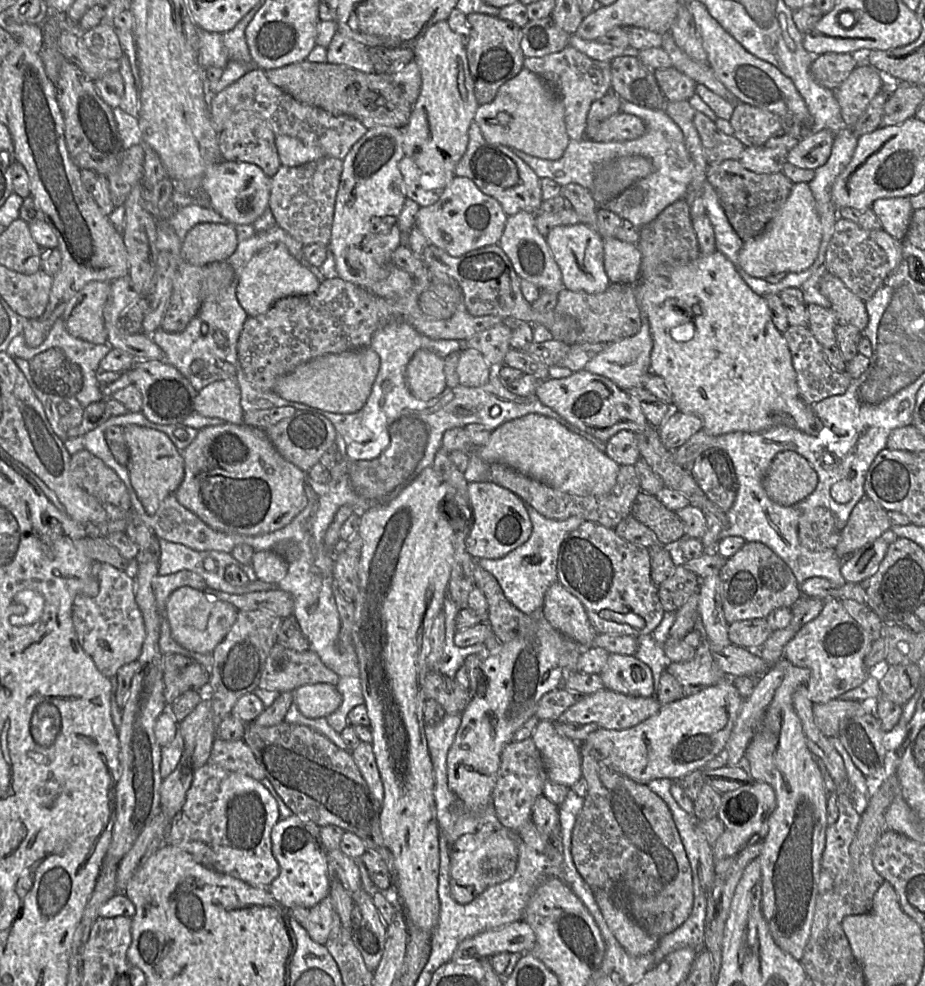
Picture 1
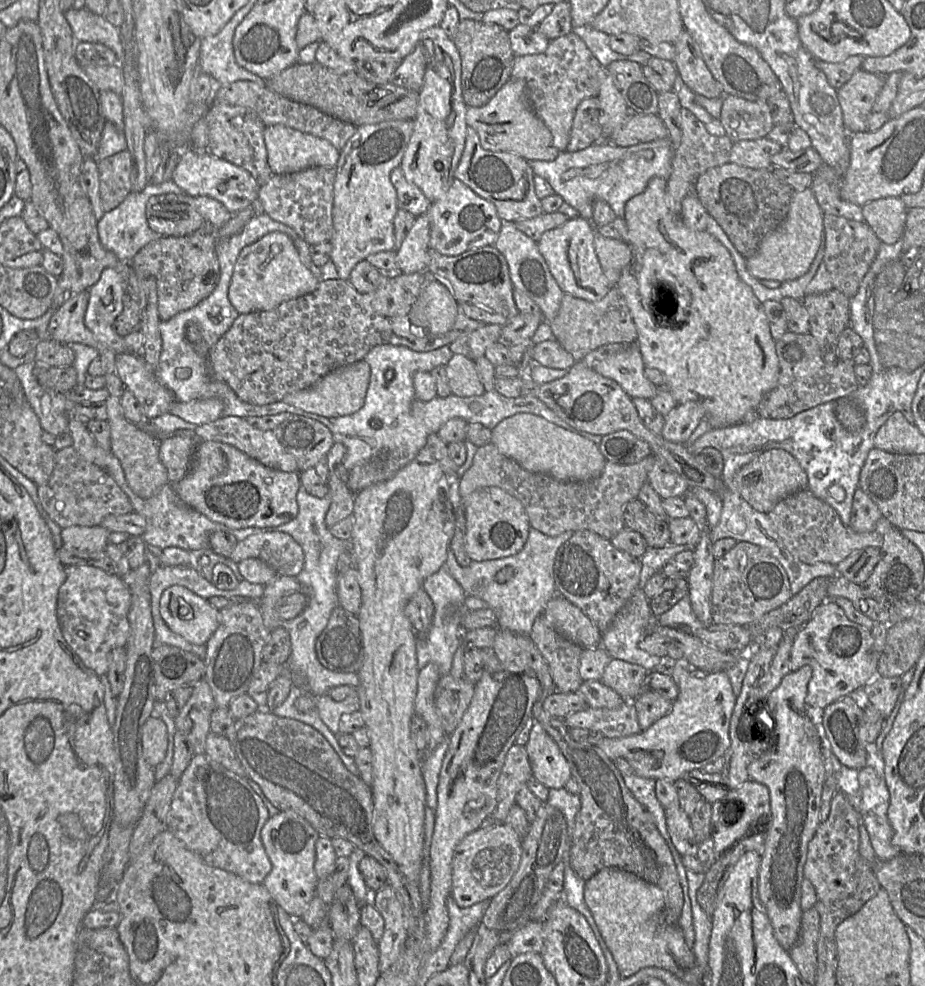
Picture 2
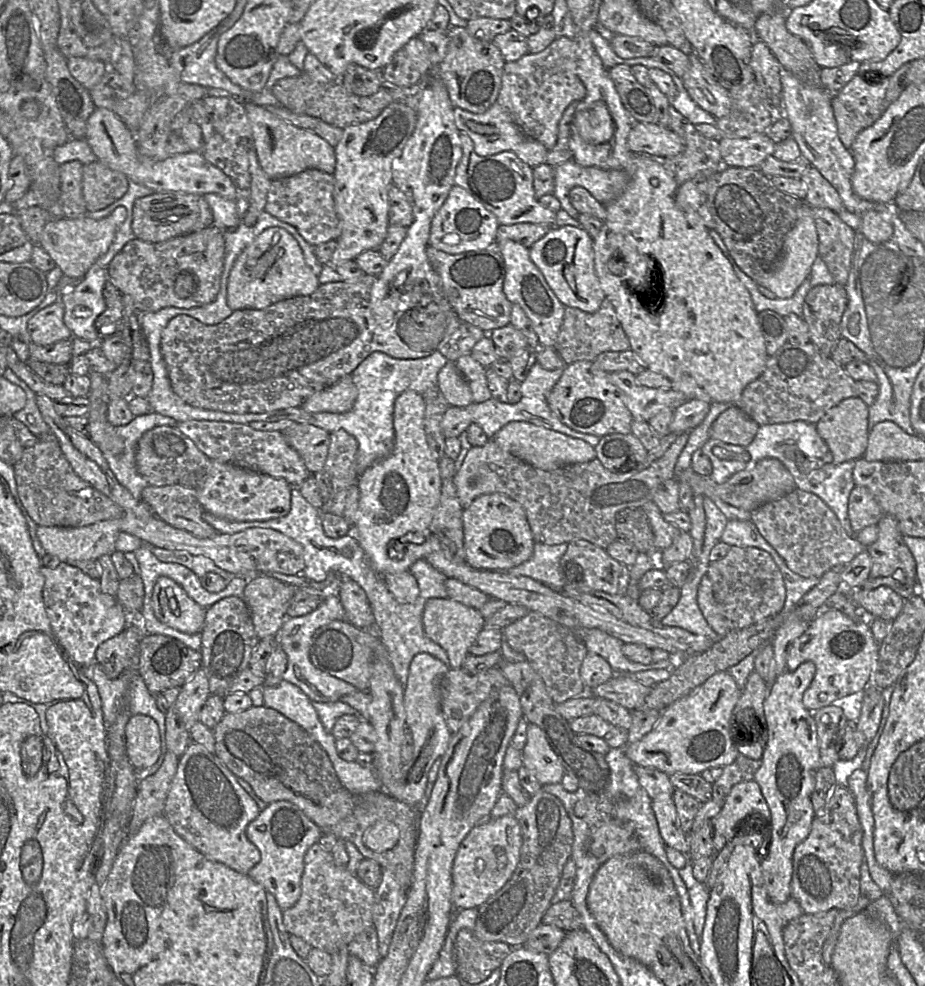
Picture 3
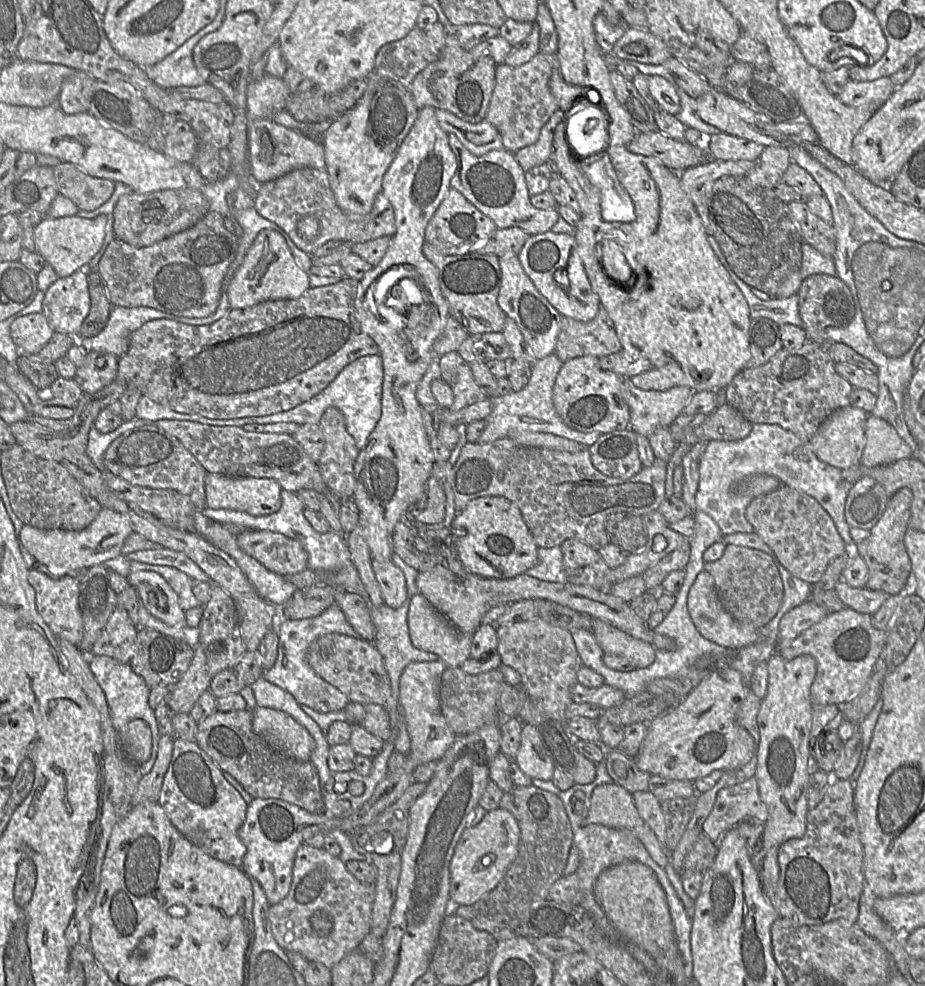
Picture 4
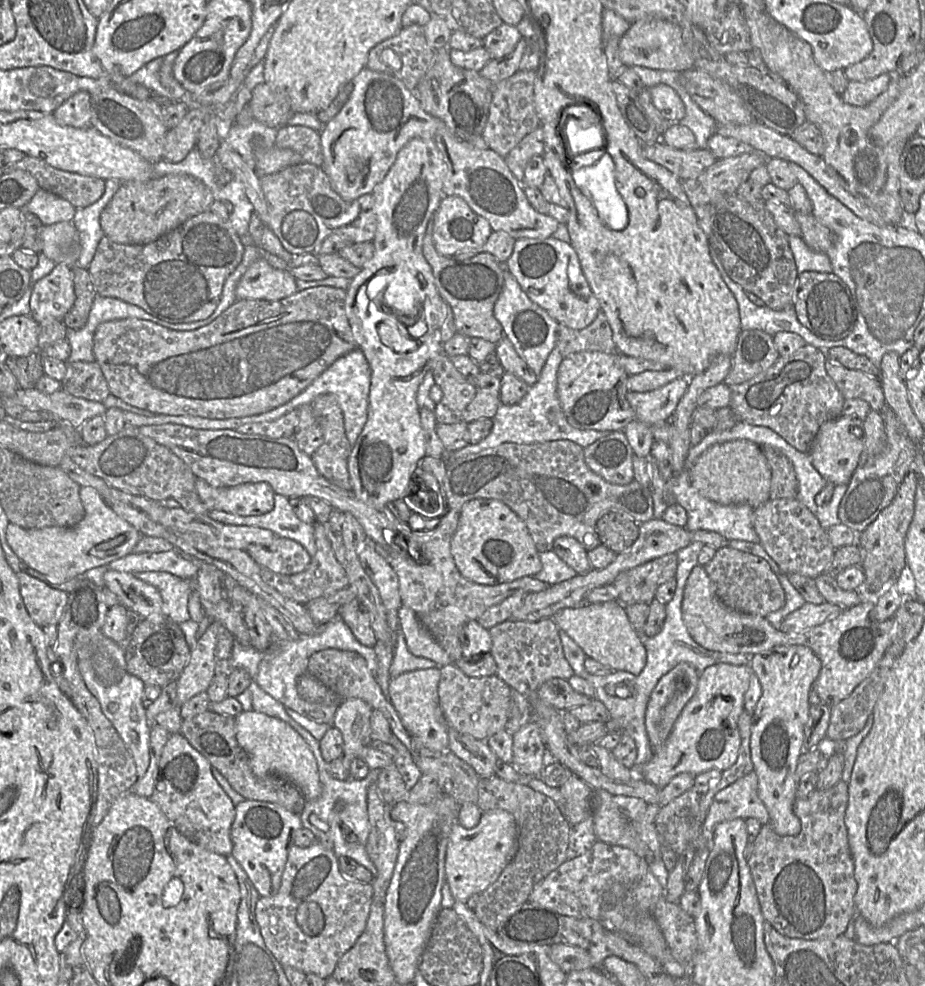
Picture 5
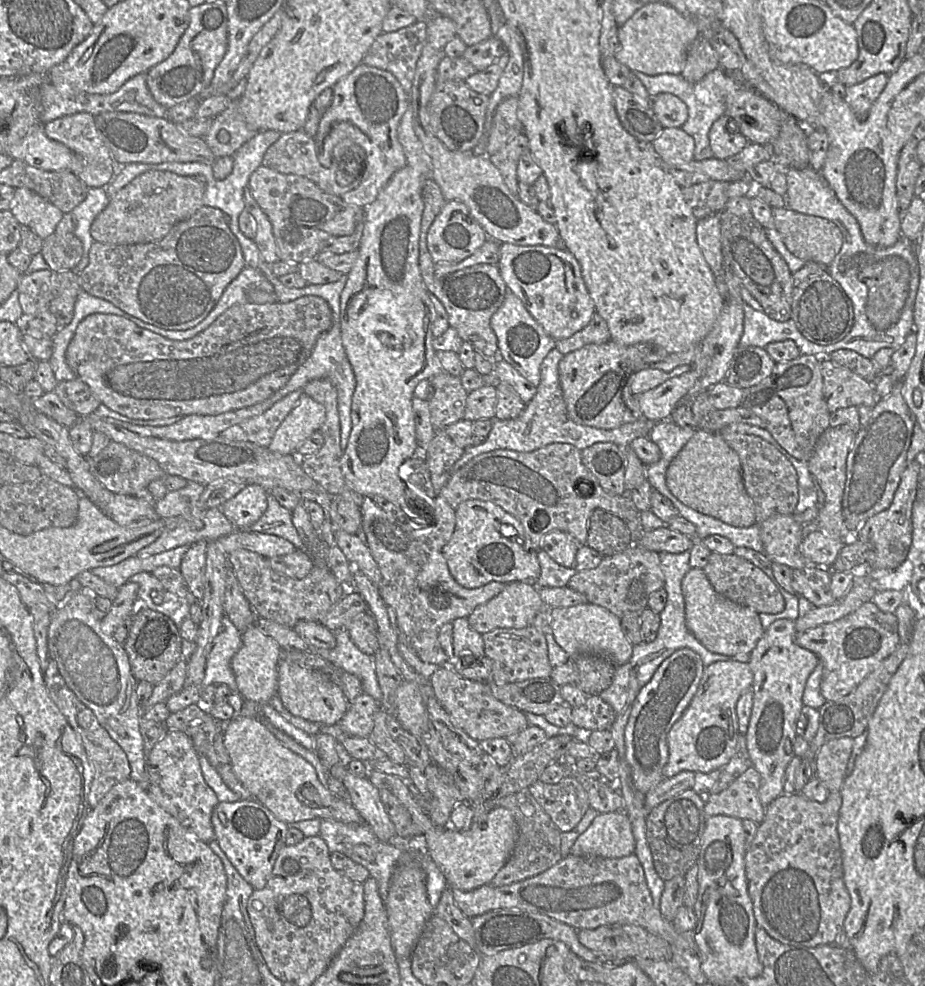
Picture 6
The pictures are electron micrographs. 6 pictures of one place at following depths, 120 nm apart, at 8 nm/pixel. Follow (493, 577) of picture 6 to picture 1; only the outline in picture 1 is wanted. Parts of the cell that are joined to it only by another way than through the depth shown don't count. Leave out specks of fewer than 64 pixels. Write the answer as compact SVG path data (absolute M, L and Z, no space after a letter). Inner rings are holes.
M479 481L468 483L468 494L474 522L465 545L474 560L502 558L529 539L532 523L526 504L515 493L490 481Z

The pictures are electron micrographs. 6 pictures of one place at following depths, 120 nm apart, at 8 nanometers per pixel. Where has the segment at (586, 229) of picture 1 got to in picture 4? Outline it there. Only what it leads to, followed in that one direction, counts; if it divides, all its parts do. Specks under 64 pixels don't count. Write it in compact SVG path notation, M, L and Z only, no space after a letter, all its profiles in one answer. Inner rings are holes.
M551 230L532 235L519 252L518 258L534 286L561 316L582 322L596 317L600 300L592 290L573 235L554 233Z

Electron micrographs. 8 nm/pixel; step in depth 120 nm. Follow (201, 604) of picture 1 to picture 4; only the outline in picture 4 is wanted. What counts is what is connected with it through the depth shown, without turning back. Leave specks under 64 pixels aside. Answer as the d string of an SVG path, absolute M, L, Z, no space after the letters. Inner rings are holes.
M131 571L127 581L154 617L170 626L184 625L185 611L179 605L178 595L160 574Z

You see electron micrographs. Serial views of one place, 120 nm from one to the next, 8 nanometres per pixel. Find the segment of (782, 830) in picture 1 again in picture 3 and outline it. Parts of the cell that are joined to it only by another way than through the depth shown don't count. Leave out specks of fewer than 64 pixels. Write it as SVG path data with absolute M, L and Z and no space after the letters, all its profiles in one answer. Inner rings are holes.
M805 661L794 671L786 670L769 685L763 703L767 725L767 742L761 758L761 765L754 774L771 813L770 820L764 823L764 832L768 834L767 854L761 860L761 872L766 892L775 904L782 904L791 897L790 882L792 876L792 857L795 847L810 833L815 812L811 794L815 786L815 773L822 767L816 723L812 713L803 704L803 695L815 675L815 664Z

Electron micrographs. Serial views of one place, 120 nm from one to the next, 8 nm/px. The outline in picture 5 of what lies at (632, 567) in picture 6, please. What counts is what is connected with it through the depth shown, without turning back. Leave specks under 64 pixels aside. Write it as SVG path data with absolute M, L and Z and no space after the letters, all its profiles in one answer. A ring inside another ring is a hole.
M671 553L621 572L612 582L618 591L617 601L623 605L649 604L657 588L675 578L677 566L677 555Z

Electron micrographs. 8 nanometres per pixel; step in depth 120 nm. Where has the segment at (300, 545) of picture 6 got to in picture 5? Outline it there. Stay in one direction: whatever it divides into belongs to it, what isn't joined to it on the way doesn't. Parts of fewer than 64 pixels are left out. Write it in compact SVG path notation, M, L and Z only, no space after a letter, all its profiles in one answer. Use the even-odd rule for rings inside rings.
M274 494L271 511L255 516L239 516L222 510L210 510L209 517L229 525L255 526L272 531L278 537L289 538L300 543L312 557L316 553L314 525L300 520L289 503L289 498Z

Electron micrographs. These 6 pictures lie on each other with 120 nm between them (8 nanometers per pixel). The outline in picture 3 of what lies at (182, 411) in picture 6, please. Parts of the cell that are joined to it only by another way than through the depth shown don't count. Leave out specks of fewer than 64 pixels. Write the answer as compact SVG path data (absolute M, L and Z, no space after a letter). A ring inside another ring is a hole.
M363 275L355 280L342 280L338 282L328 282L320 284L318 288L306 296L297 296L278 301L264 309L241 309L235 310L230 316L215 325L206 325L187 315L177 315L173 317L161 334L160 349L165 362L171 387L188 405L196 408L214 410L226 413L246 414L246 413L266 413L293 407L300 407L310 396L328 388L343 377L351 375L357 366L373 352L383 352L396 359L419 359L431 355L437 350L444 337L450 337L462 323L460 318L449 305L445 295L432 295L433 301L427 306L414 307L409 310L398 309L401 293L401 284L398 287L389 288L389 297L396 303L393 309L393 319L391 325L383 327L373 317L372 303L370 302L370 292L377 276Z

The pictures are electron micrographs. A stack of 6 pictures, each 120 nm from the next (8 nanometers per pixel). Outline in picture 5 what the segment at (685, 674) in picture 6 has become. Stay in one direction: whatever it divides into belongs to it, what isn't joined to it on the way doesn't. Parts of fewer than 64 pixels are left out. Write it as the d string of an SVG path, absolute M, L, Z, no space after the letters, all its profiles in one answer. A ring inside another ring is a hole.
M681 662L664 674L652 690L645 711L644 725L653 752L664 744L682 709L694 695L699 675L694 666Z

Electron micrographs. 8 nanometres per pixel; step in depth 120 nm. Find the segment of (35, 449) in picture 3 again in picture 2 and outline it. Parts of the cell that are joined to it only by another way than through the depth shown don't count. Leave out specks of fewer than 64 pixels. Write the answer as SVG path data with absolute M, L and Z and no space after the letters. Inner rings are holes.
M70 446L58 449L55 465L47 483L38 486L38 505L46 519L61 528L98 526L108 515L123 515L133 511L128 496L103 468L87 462Z

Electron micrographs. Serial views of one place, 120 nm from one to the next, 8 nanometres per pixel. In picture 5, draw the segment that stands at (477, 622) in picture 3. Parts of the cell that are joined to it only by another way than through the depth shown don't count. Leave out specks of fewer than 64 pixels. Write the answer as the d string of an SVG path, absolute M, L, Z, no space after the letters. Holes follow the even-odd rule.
M402 606L398 611L398 619L399 630L403 633L407 647L413 655L430 659L437 667L455 664L456 661L422 625L412 609Z

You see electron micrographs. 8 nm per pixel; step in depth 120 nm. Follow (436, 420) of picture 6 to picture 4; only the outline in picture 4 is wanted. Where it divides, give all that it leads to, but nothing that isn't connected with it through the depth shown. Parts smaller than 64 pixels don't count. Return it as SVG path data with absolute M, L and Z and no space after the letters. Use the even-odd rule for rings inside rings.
M456 351L444 354L438 359L441 379L451 387L454 395L449 410L457 412L487 398L475 382L469 363Z

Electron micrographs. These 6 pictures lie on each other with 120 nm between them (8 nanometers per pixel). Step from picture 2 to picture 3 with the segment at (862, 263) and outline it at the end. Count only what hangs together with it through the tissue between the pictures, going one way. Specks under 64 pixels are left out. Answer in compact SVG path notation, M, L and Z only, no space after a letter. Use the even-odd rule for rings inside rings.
M813 208L813 217L819 240L819 256L835 282L845 286L851 268L856 231L829 209Z

